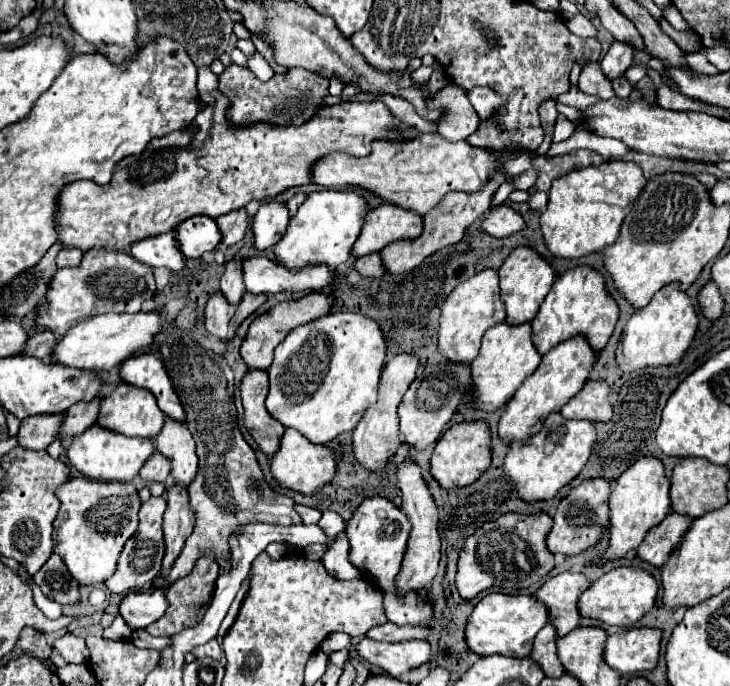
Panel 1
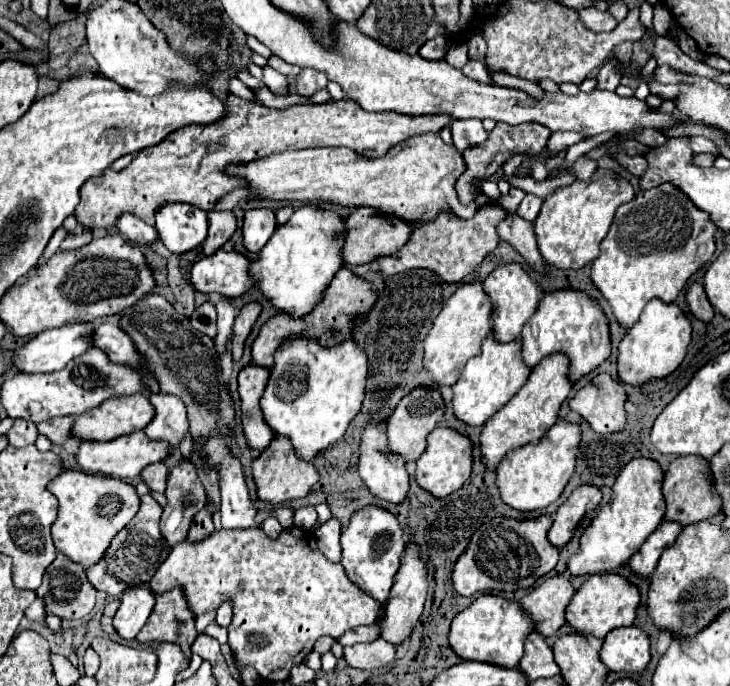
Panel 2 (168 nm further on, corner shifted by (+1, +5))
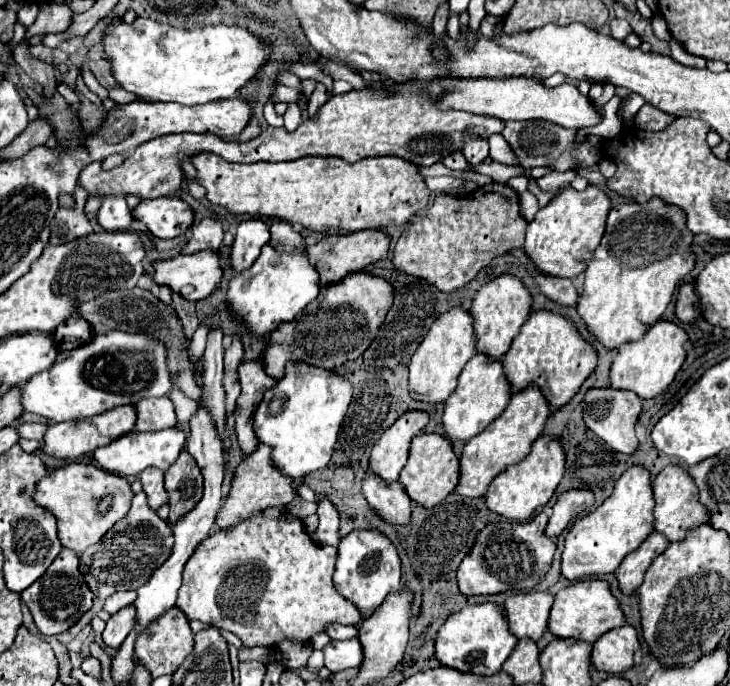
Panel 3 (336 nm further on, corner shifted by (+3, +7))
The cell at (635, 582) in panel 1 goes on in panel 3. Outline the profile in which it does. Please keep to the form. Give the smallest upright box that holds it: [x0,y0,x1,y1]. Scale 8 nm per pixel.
[549,580,625,644]

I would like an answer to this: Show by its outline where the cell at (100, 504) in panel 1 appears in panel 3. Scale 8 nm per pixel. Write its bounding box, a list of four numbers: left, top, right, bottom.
[33,462,133,554]

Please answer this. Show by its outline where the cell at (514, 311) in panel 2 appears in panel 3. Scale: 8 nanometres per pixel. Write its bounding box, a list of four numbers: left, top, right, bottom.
[471,274,533,358]

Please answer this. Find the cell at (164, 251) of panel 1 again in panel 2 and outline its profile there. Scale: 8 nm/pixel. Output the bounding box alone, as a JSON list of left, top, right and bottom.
[115,212,157,246]

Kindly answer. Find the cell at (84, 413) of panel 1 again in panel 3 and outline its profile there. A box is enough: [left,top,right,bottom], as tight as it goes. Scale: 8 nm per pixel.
[17,422,49,442]

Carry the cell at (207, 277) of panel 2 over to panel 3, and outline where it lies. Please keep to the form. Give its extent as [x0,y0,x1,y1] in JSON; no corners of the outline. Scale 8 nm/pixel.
[155,250,223,300]

